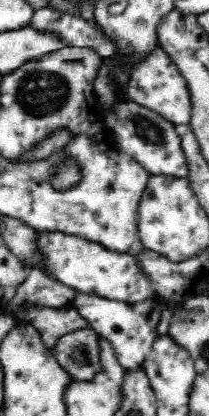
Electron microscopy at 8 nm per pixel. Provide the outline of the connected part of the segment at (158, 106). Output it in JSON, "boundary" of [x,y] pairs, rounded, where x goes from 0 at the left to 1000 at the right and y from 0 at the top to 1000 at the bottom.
{"boundary":[[[766,113],[722,123],[689,147],[632,166],[612,195],[598,195],[603,228],[627,245],[708,262],[799,286],[833,300],[900,300],[914,288],[914,231],[900,202],[828,144]]]}

